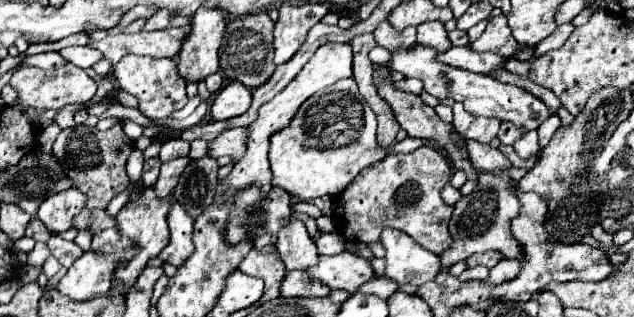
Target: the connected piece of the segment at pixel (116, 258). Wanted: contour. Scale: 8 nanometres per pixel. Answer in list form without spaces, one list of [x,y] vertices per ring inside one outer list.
[[[122,239],[116,247],[118,253],[108,245],[104,255],[96,255],[92,251],[82,253],[82,257],[78,257],[68,273],[60,279],[56,289],[72,301],[86,301],[96,295],[108,293],[114,269],[130,261],[136,253],[134,245],[128,239]]]

